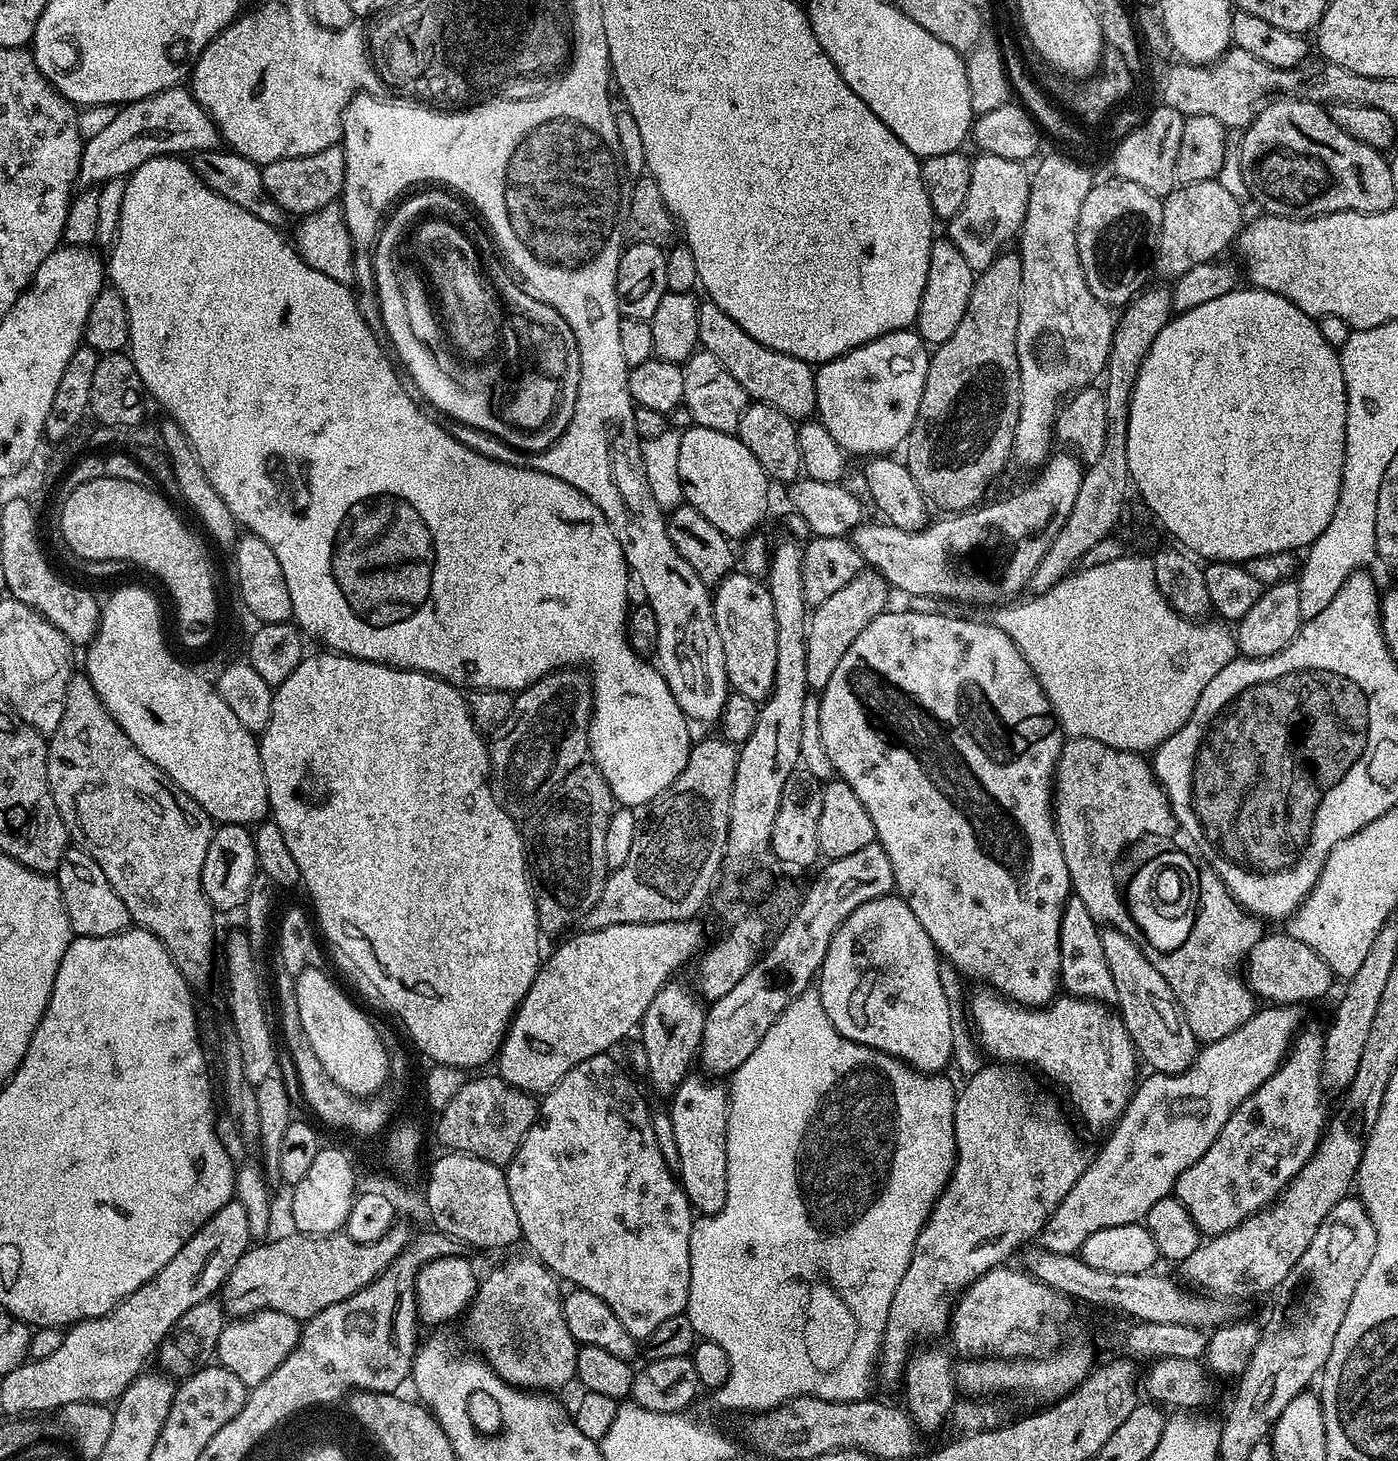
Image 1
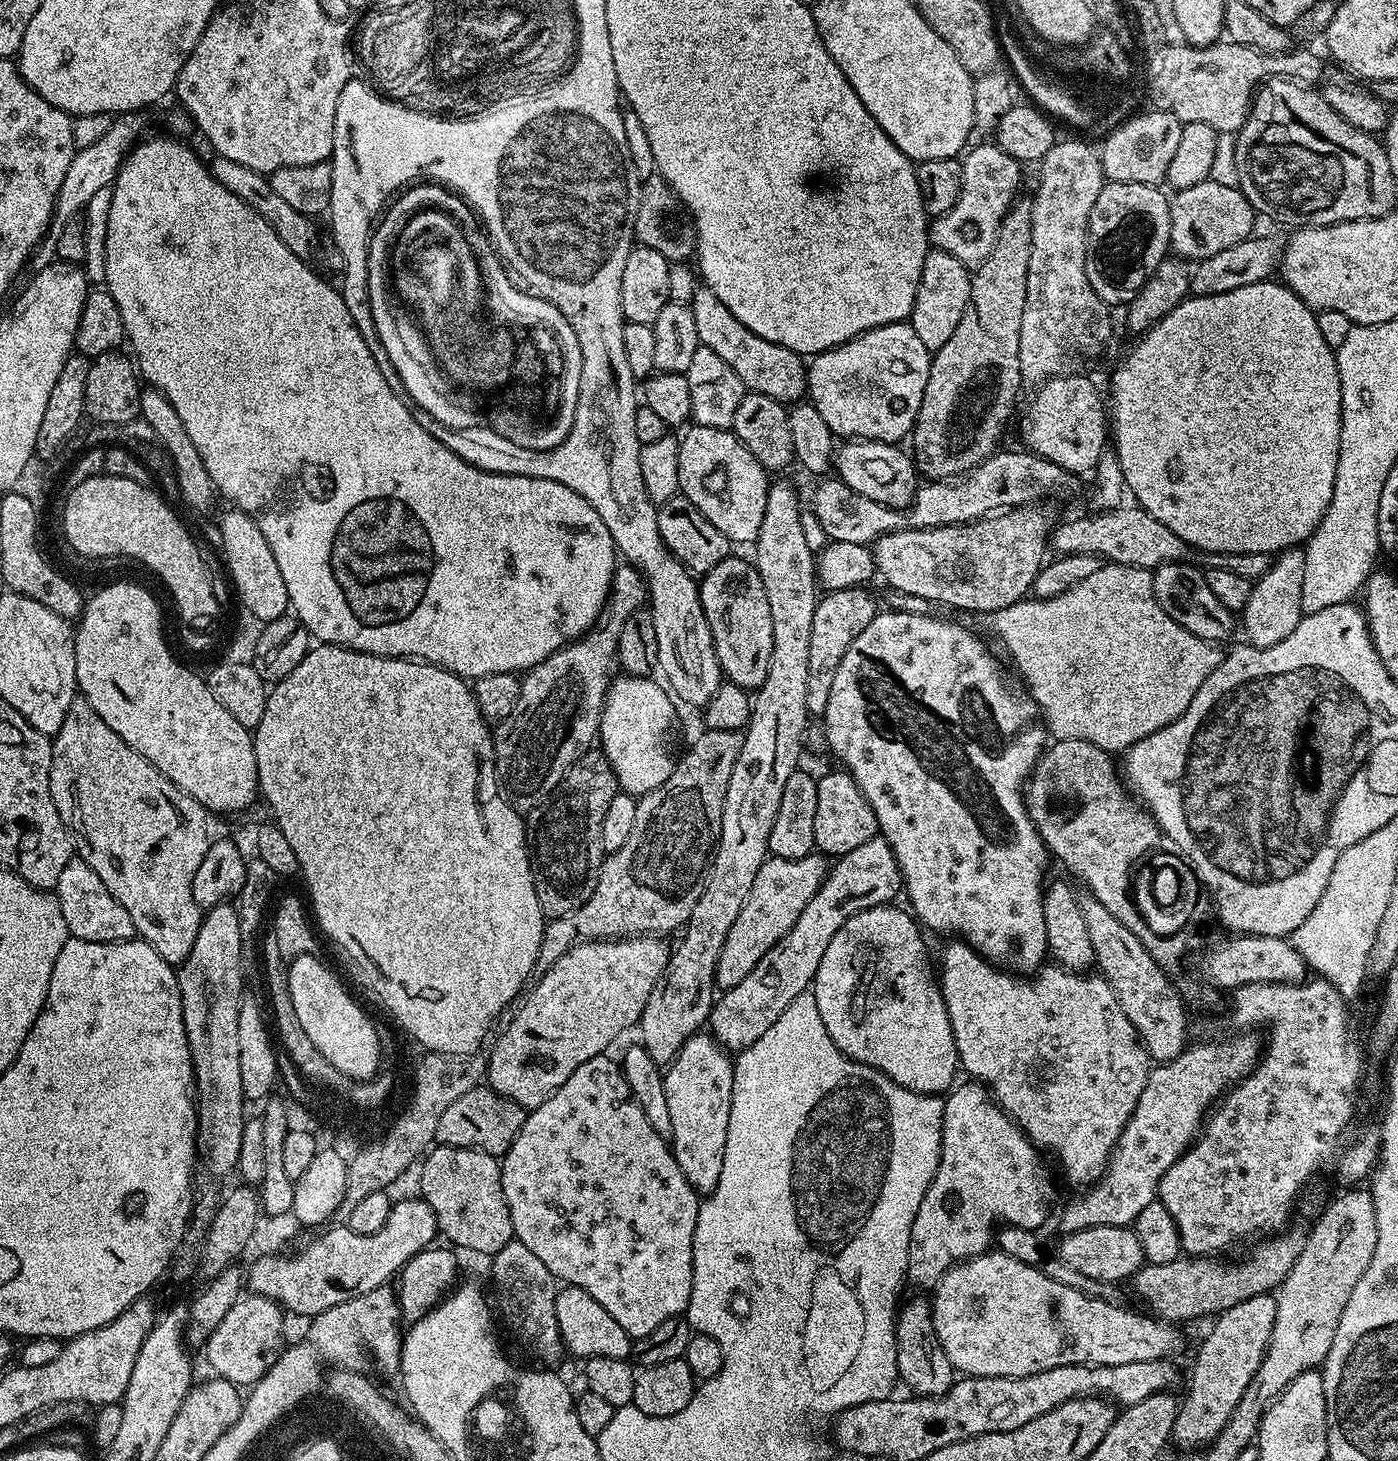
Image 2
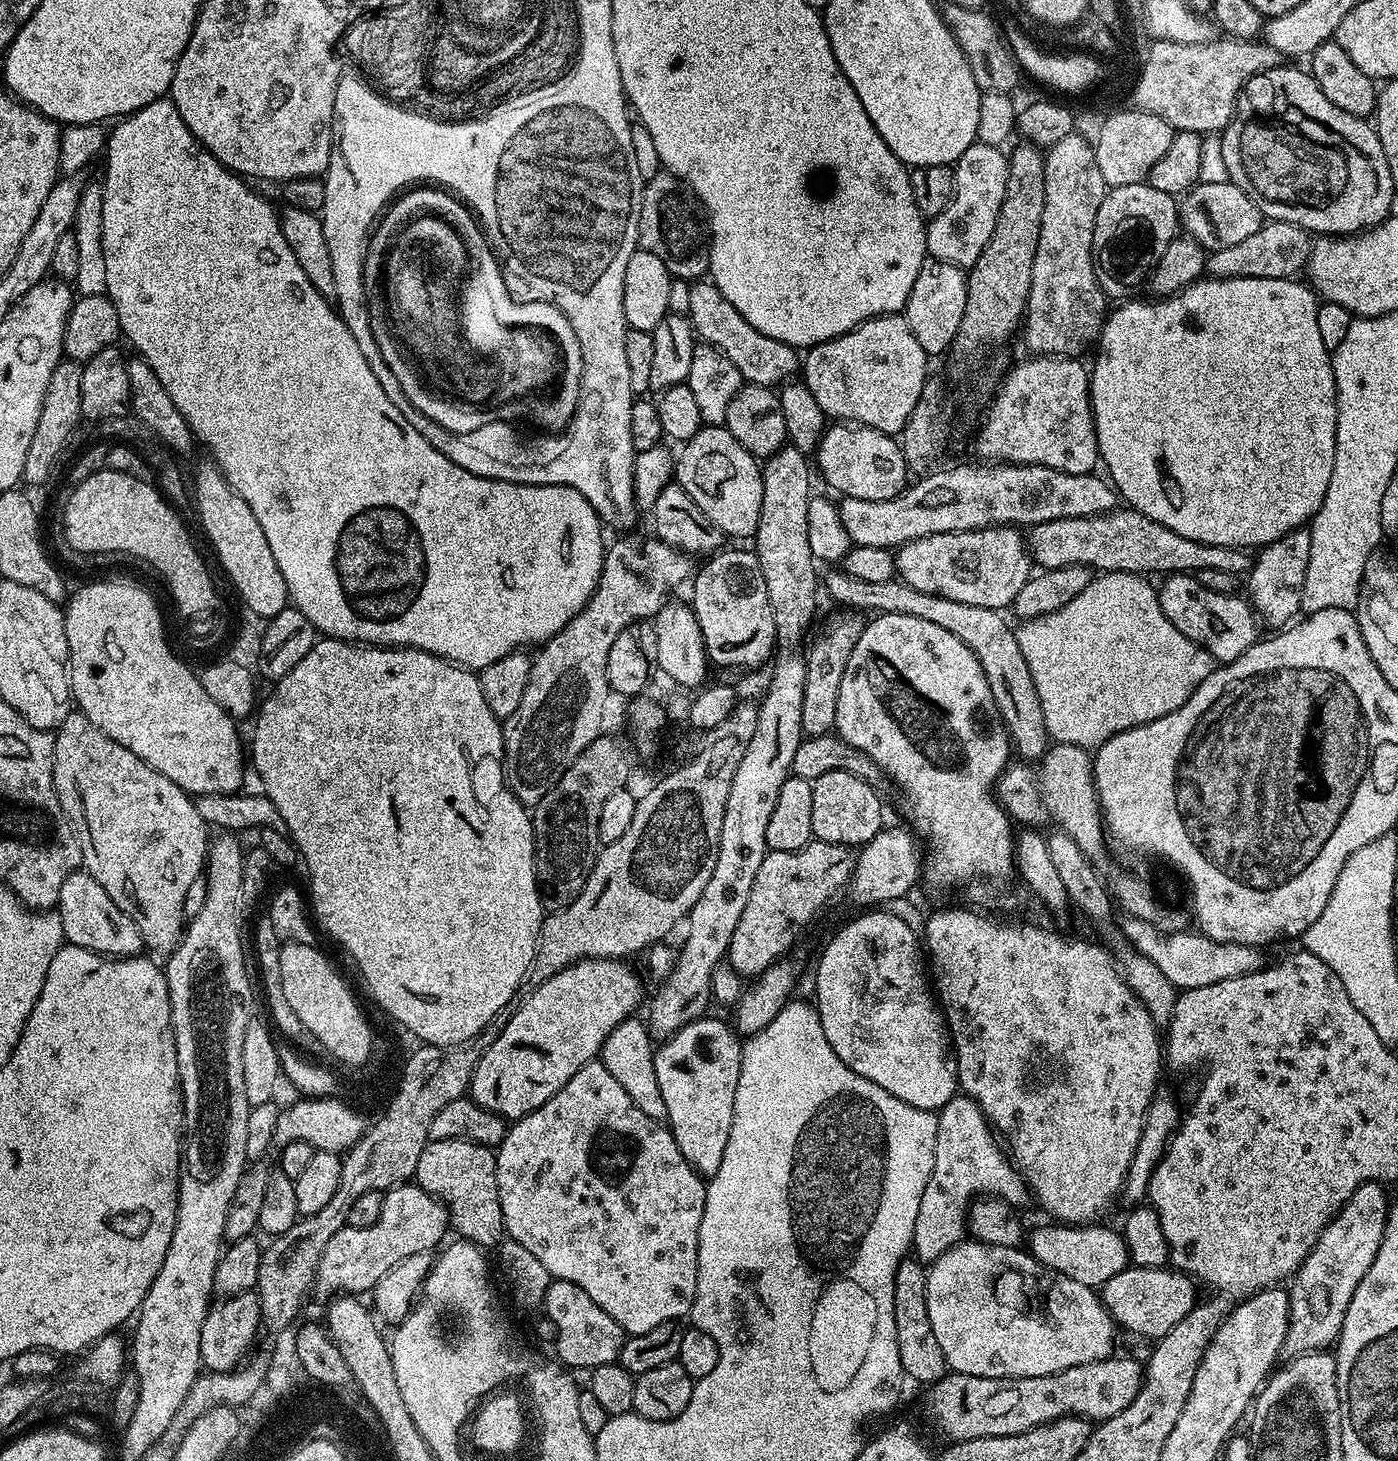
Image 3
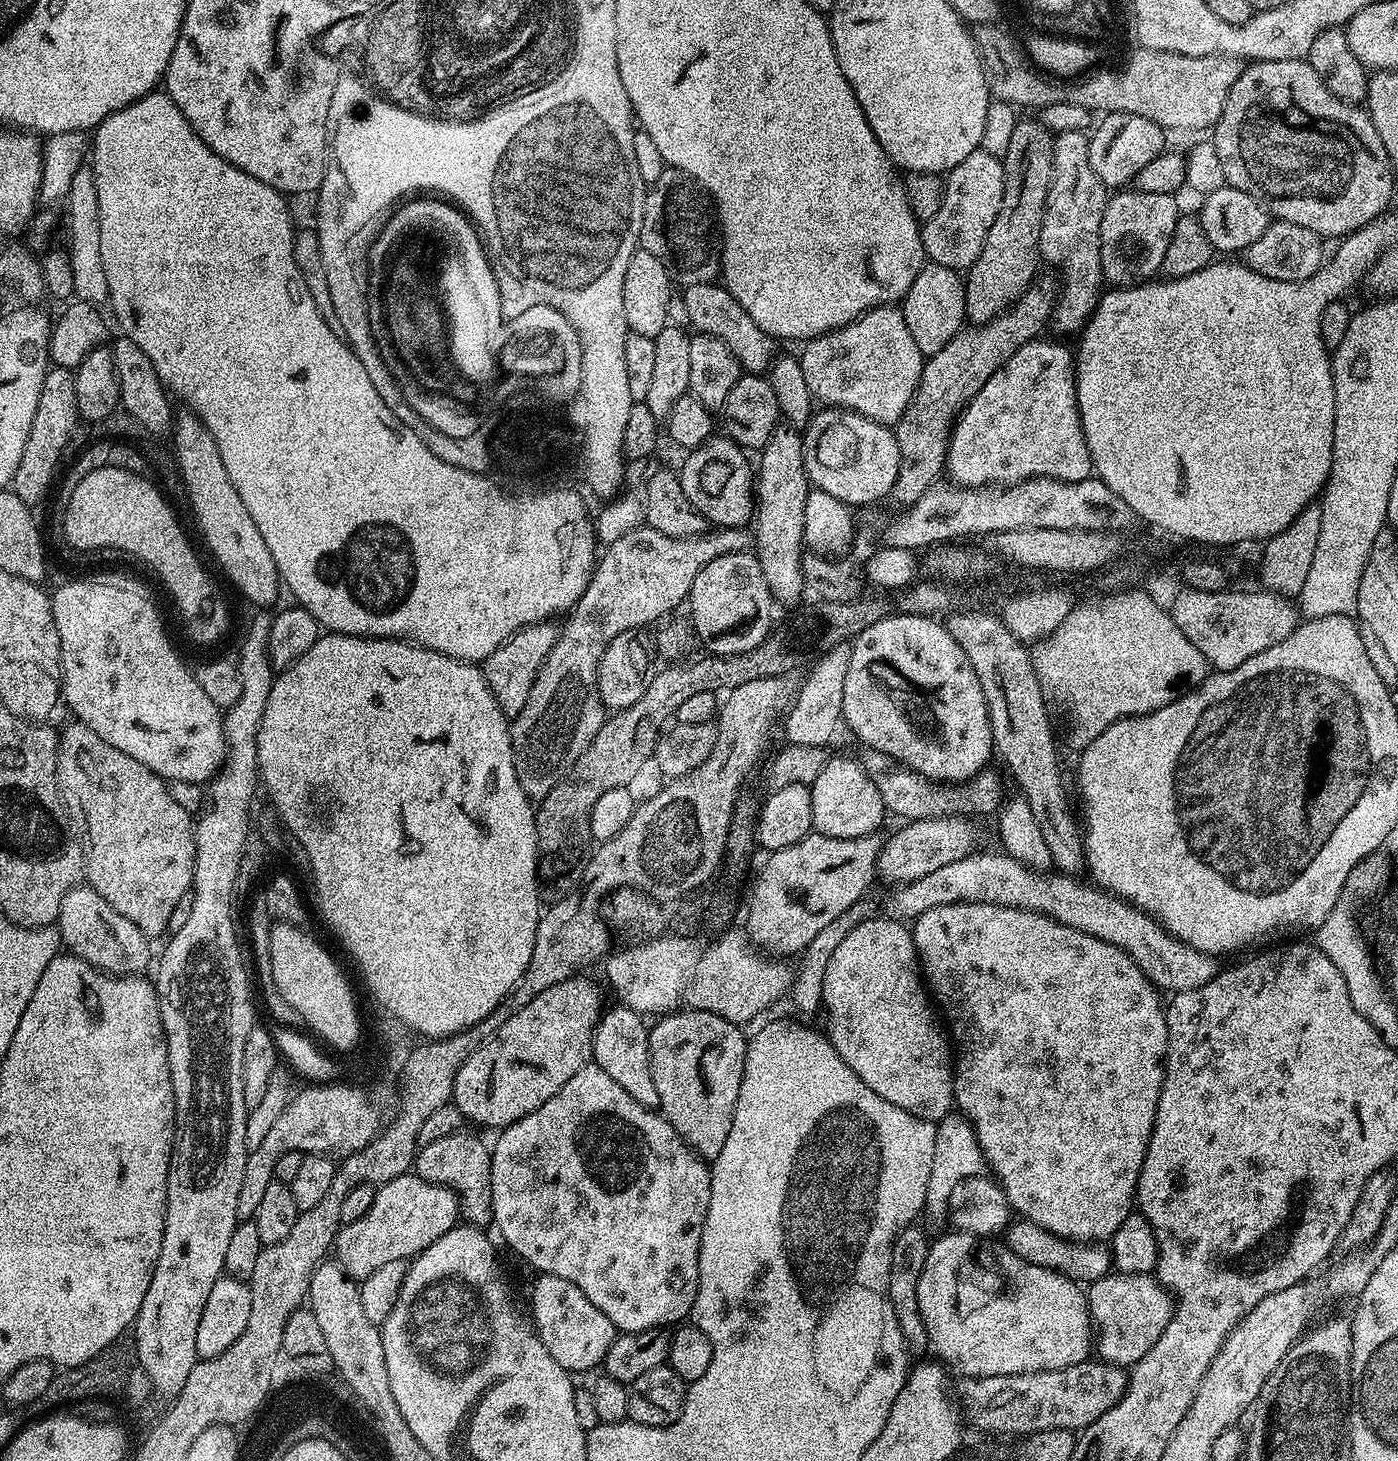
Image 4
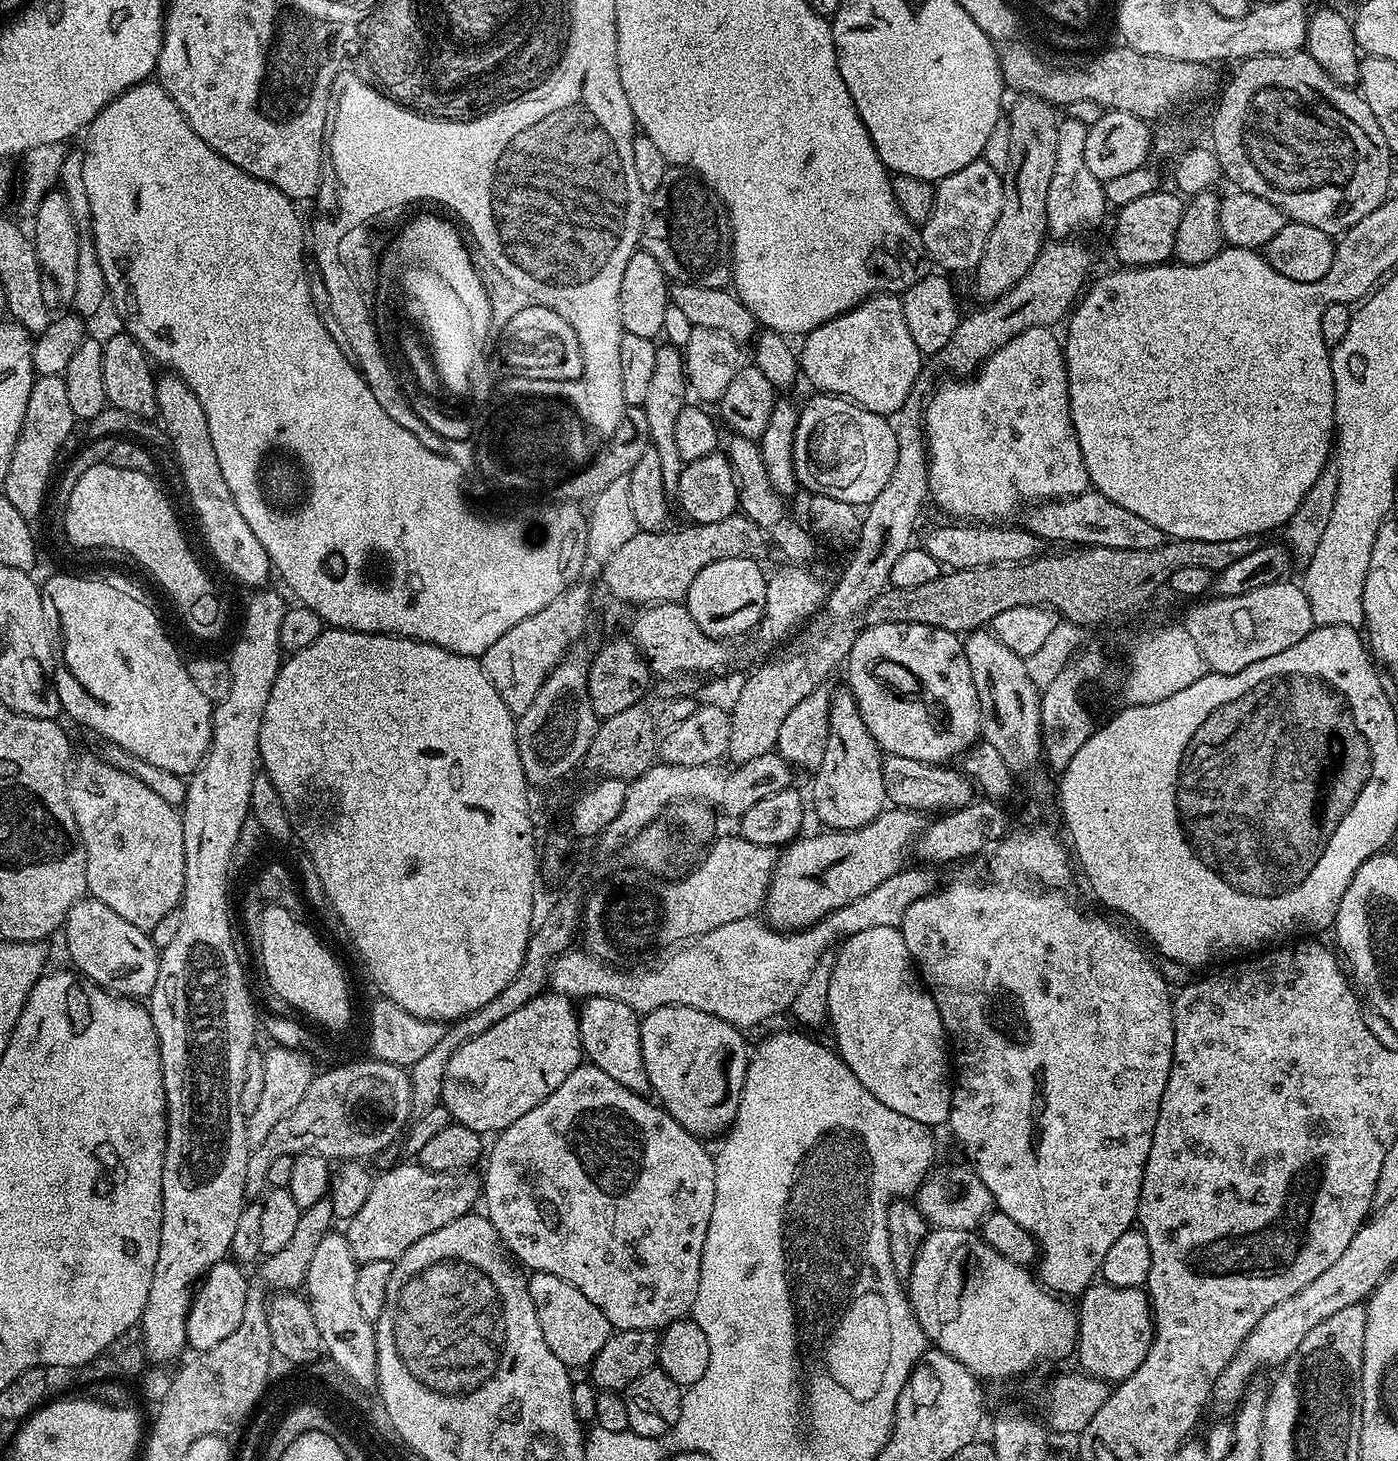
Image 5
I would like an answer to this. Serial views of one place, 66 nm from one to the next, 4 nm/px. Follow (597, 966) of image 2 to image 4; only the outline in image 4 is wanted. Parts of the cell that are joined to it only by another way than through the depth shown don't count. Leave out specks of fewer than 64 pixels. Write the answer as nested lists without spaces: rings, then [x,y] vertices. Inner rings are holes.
[[[573,978],[550,986],[550,990],[542,990],[542,994],[514,1013],[492,1039],[481,1044],[477,1052],[462,1062],[454,1078],[451,1103],[456,1105],[465,1121],[473,1120],[484,1128],[495,1130],[509,1128],[526,1114],[538,1110],[542,1102],[554,1098],[554,1094],[558,1094],[558,1090],[562,1090],[562,1086],[566,1086],[566,1082],[570,1082],[570,1078],[574,1078],[582,1066],[590,1063],[592,1039],[601,1013],[600,988],[592,980]]]

